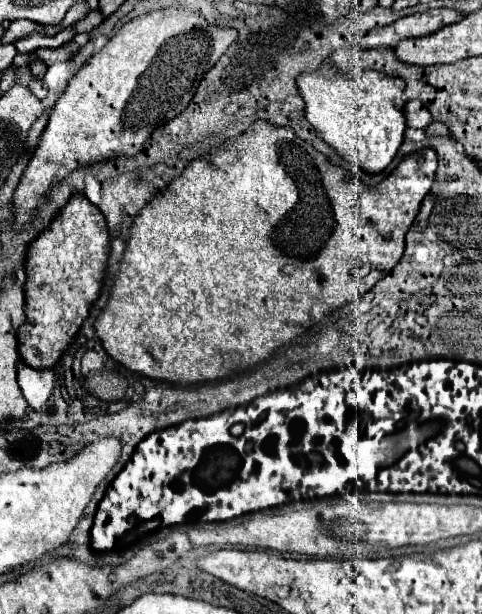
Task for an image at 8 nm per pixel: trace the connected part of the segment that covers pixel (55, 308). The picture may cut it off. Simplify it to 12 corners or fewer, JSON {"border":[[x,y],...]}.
{"border":[[74,194],[30,242],[18,352],[50,368],[98,298],[106,220]]}

